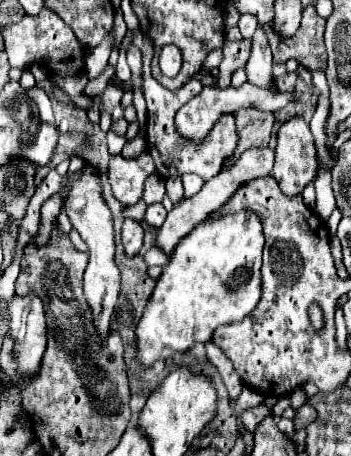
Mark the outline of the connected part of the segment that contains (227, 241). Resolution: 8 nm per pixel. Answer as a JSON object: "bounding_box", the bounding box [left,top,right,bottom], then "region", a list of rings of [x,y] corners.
{"bounding_box":[136,210,262,368],"region":[[[250,210],[204,220],[184,236],[162,270],[136,328],[138,360],[150,368],[156,358],[184,354],[194,344],[208,342],[218,326],[248,316],[262,296],[262,248],[262,224]]]}

